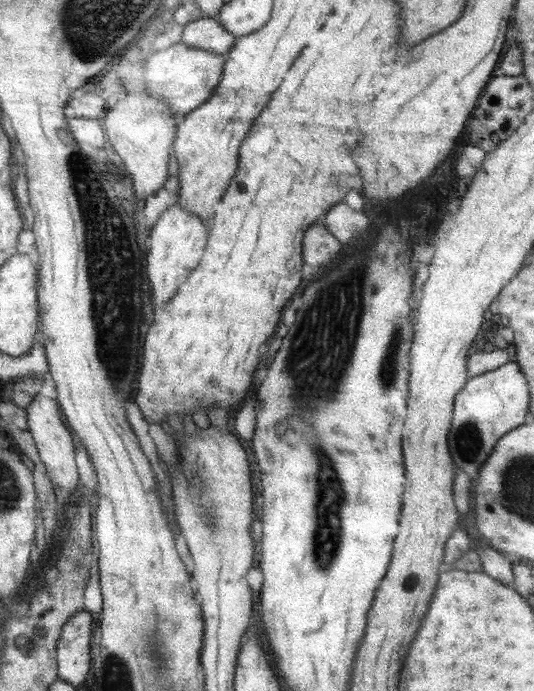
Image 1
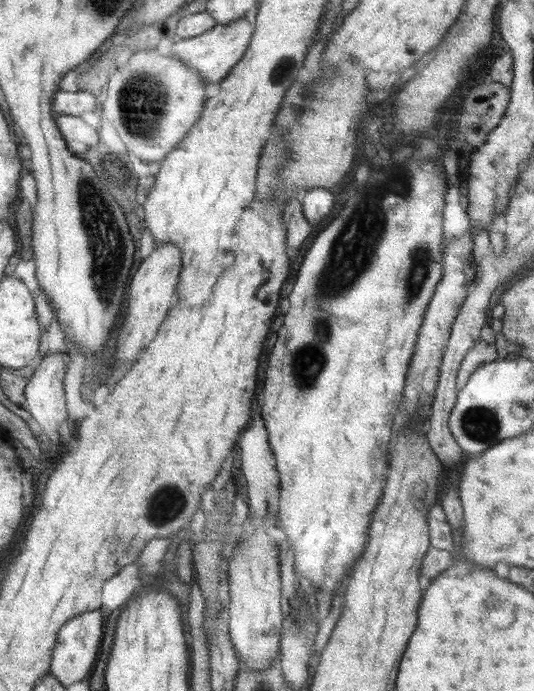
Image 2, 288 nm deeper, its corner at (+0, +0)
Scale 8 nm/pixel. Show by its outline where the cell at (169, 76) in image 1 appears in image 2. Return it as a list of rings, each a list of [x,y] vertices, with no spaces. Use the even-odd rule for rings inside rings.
[[[245,16],[243,20],[233,22],[233,24],[217,24],[205,36],[187,38],[187,40],[175,40],[173,52],[179,58],[183,58],[187,64],[191,64],[193,68],[197,68],[197,72],[203,74],[203,78],[205,78],[207,84],[223,84],[223,80],[229,78],[229,74],[237,68],[237,64],[249,52],[249,46],[253,44],[255,32],[257,32],[255,18],[253,16]]]

